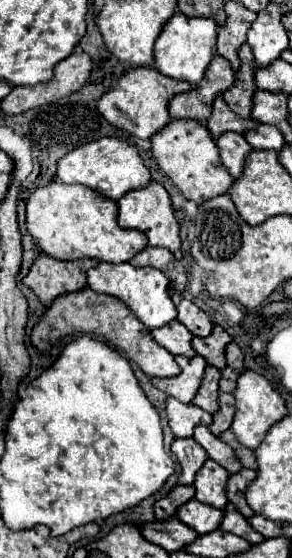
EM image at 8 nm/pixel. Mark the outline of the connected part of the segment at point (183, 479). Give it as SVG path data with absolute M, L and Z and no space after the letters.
M176 439L172 443L172 453L176 455L176 459L182 467L178 485L192 485L196 471L208 459L206 451L202 447L198 447L198 443L194 443L194 439Z

